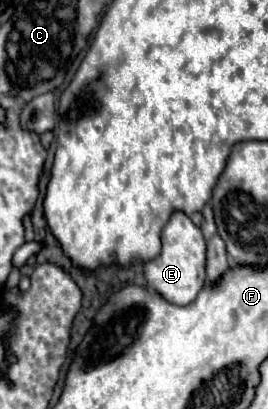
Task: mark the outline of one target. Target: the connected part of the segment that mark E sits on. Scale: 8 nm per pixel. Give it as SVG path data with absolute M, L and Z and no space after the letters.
M175 212L167 226L163 228L161 242L163 242L161 254L155 260L143 264L147 284L171 304L181 306L191 304L205 286L205 260L207 260L205 238L201 230L185 214Z

